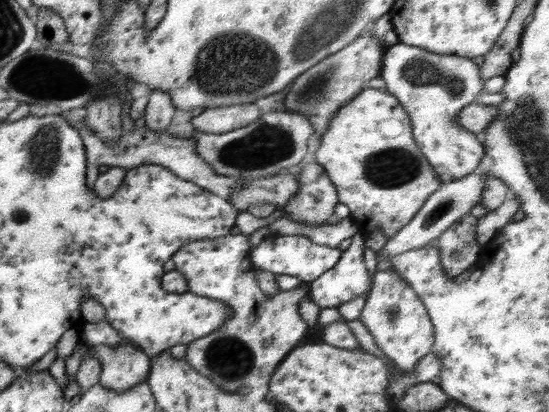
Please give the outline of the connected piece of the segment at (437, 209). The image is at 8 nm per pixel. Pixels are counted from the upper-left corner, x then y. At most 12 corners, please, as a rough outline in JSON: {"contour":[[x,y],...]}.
{"contour":[[476,170],[442,183],[377,261],[426,247],[481,204]]}

